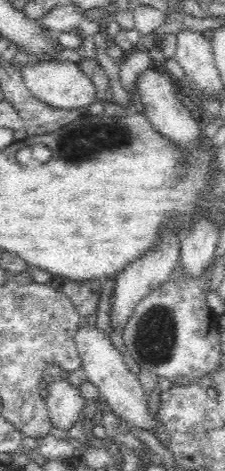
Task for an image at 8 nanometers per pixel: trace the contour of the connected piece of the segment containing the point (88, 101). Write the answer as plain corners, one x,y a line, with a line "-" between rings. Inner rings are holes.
34,61
17,67
27,89
35,99
62,110
88,108
95,103
95,85
73,62

